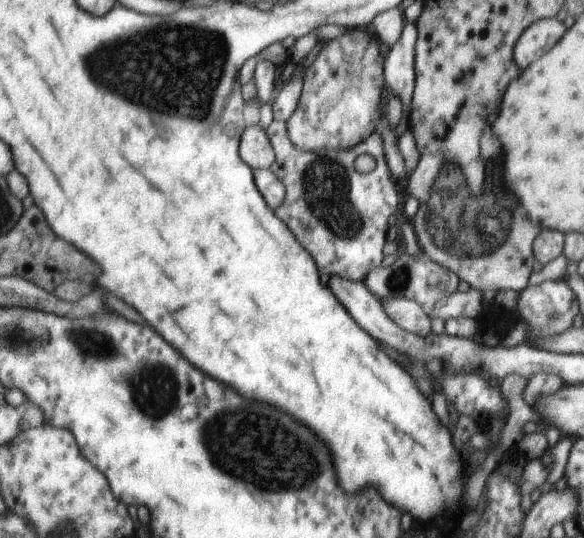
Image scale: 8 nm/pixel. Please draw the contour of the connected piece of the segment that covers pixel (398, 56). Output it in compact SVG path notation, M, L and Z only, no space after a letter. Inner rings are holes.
M406 22L400 40L390 47L387 65L384 66L384 82L388 92L396 94L402 108L411 104L415 90L415 47L419 34L415 23Z

